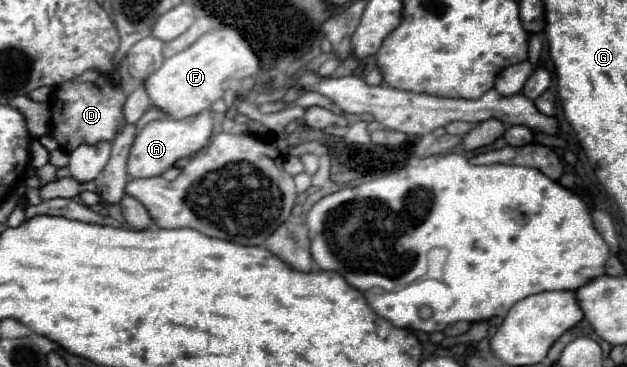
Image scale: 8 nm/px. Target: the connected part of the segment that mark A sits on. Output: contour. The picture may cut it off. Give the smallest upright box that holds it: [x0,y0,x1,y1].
[128,110,214,178]

